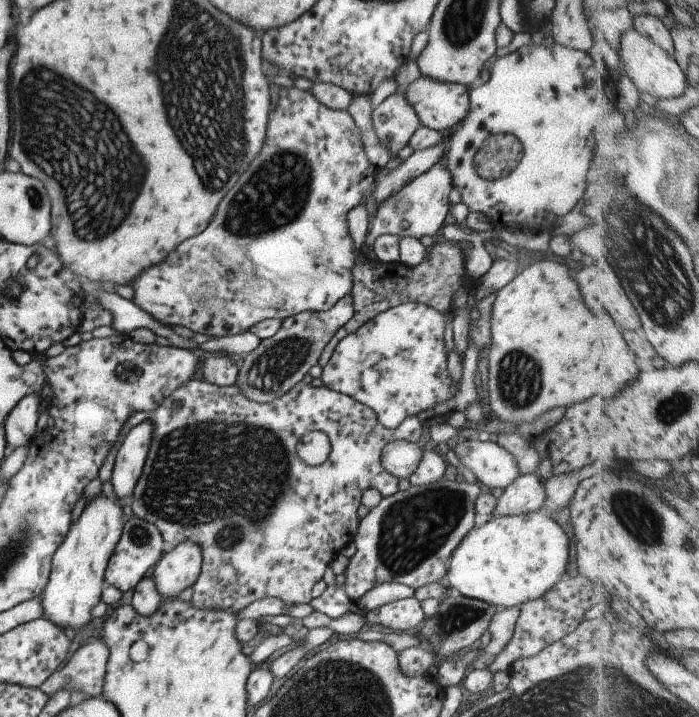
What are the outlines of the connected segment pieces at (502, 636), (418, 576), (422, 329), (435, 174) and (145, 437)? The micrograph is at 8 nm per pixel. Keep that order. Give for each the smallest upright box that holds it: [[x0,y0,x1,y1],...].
[[484,606,521,656],[343,478,480,601],[320,303,460,428],[370,162,454,238],[111,417,154,502]]

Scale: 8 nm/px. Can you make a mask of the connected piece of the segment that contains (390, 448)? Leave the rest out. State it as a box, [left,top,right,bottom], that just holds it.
[380,441,423,478]

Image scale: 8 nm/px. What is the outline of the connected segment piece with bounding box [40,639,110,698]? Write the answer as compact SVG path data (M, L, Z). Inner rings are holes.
M92 640L88 644L79 647L72 658L62 668L62 672L54 671L48 682L43 682L40 690L48 695L48 692L60 690L60 682L64 682L66 692L82 692L92 698L102 695L104 686L104 674L106 674L106 662L108 662L110 650L102 640Z

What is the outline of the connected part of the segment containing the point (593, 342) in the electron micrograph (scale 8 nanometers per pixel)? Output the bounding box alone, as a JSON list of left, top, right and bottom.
[486,260,640,426]

